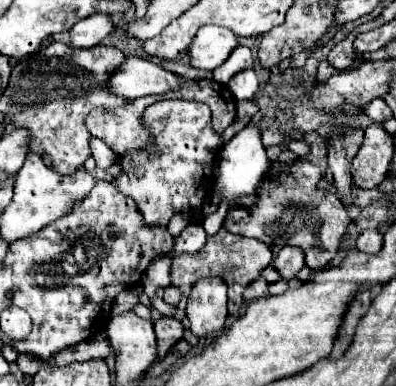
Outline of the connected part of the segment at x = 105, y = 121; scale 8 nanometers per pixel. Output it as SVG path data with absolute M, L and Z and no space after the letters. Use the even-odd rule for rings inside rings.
M149 95L133 99L115 111L95 109L87 117L87 129L93 137L105 141L117 157L127 157L131 151L145 151L153 143L153 137L141 117L145 107L157 103L159 99L161 95Z

